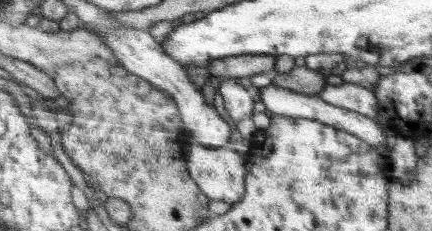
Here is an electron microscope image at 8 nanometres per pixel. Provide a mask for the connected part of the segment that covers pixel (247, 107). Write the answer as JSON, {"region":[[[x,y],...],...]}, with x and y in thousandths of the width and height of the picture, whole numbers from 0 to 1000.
{"region":[[[525,338],[509,359],[507,394],[516,420],[519,463],[539,524],[581,506],[590,437],[576,385],[549,364],[542,342]]]}

